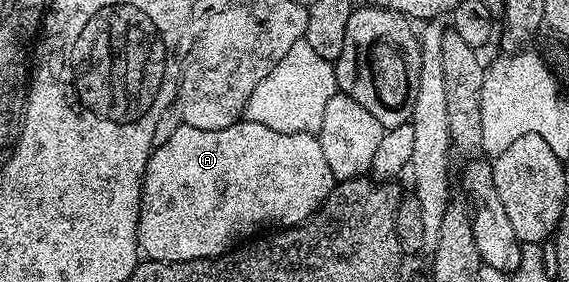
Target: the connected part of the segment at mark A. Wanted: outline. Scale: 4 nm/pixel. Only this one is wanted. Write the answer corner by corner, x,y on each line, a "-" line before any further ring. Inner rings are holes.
245,119
237,121
232,127
224,127
220,131
204,131
183,124
179,124
177,128
172,130
166,138
163,136
153,146
146,164
146,174
142,180
142,210
138,220
138,248
151,261
191,261
201,257
220,257
223,253
229,253
239,243
245,242
251,235
257,234
261,230
258,229
261,225
274,225
270,227
302,225
320,208
324,199
328,199
328,195
336,184
336,179
332,175
332,167
328,167
328,162
324,159
324,147
320,147
315,134
277,133
272,131
272,127
264,127
264,123

